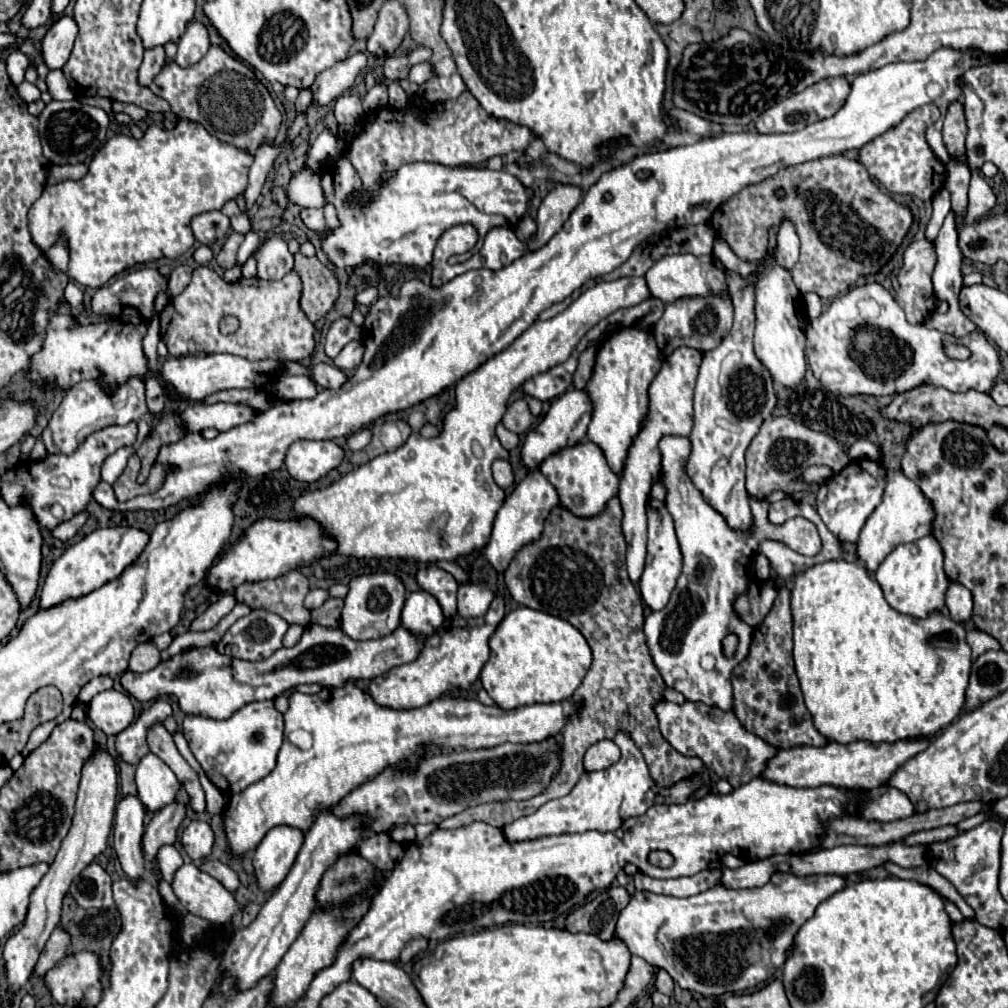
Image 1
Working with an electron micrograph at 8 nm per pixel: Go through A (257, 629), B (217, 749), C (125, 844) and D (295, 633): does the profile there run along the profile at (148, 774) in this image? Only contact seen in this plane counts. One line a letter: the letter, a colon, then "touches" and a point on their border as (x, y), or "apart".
A: apart
B: apart
C: touches (141, 802)
D: apart

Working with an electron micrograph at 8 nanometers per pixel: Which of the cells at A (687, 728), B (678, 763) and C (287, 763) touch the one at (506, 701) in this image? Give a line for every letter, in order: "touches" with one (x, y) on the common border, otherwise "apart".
A: apart
B: touches (576, 629)
C: touches (532, 703)

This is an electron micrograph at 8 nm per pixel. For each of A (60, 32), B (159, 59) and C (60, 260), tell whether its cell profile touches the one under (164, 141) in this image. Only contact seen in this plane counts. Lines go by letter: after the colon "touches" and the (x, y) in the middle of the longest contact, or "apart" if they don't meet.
A: apart
B: apart
C: touches (67, 250)

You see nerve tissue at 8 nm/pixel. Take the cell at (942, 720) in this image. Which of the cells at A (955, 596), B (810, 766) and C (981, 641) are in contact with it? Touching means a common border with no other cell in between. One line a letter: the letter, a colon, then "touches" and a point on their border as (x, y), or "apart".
A: touches (953, 619)
B: touches (878, 742)
C: touches (968, 645)

